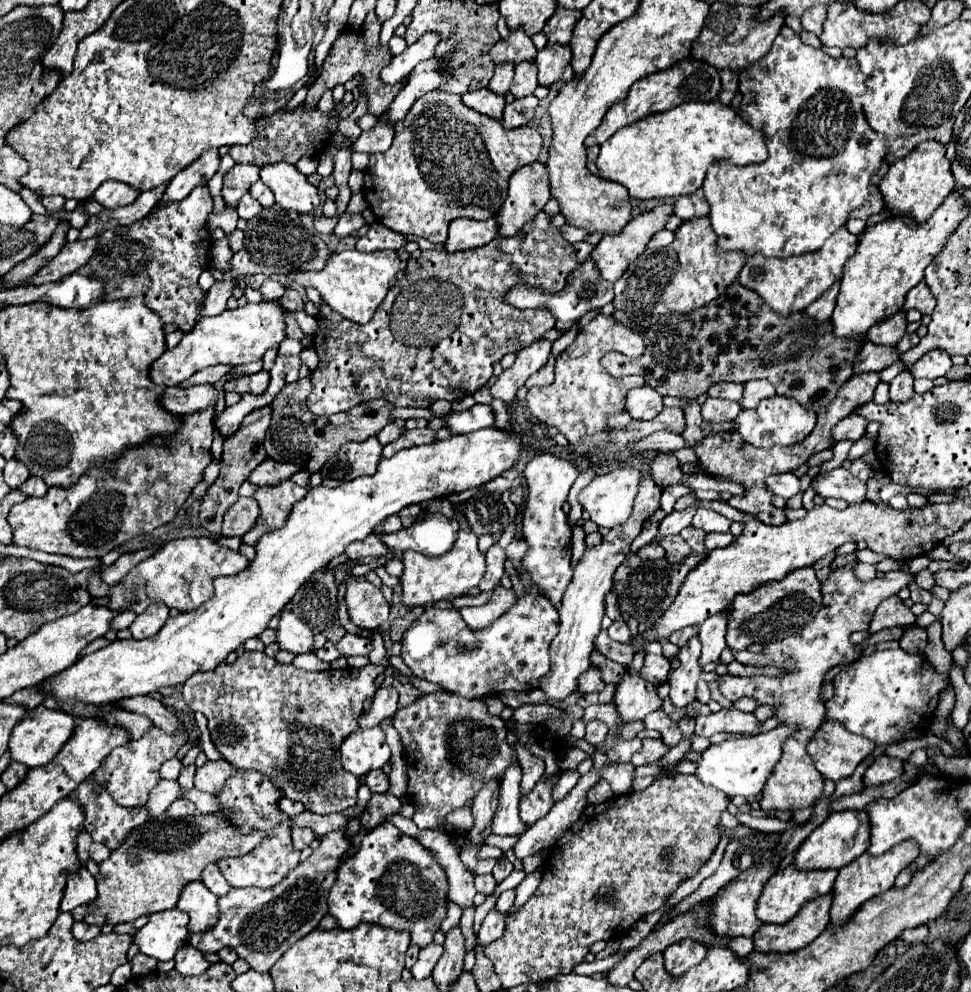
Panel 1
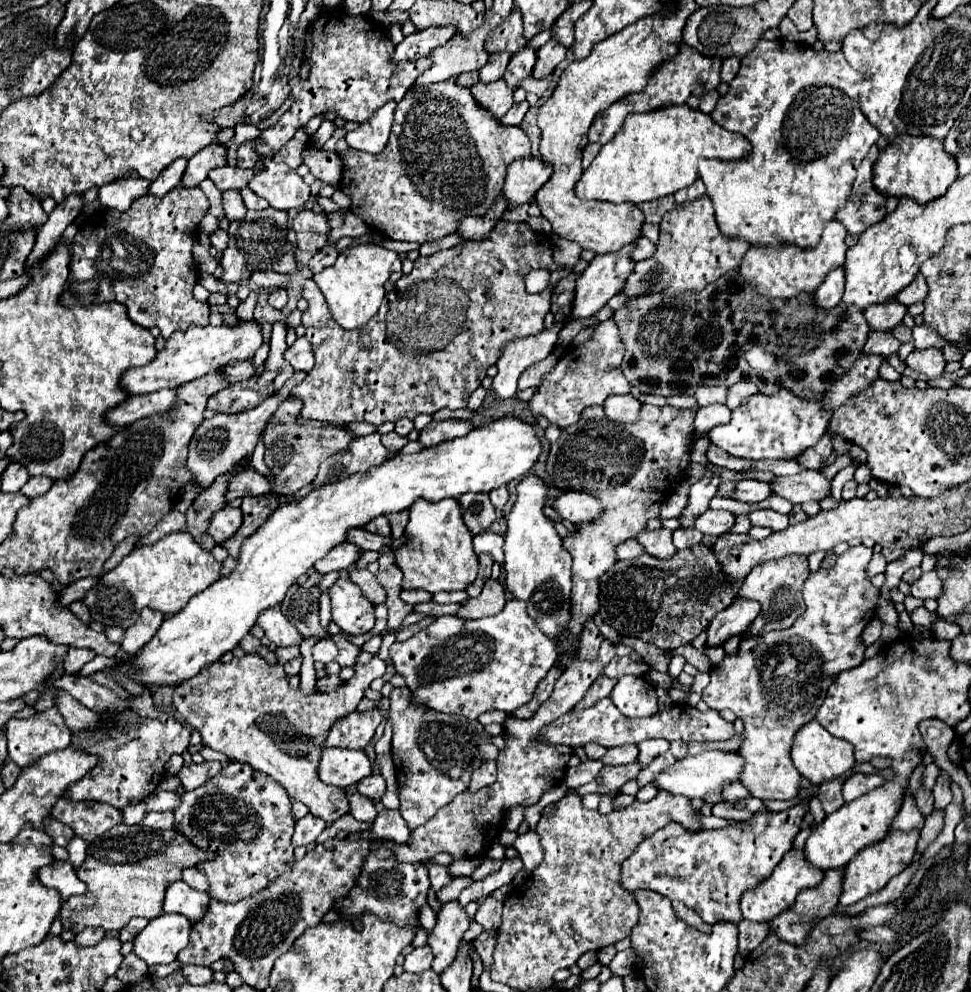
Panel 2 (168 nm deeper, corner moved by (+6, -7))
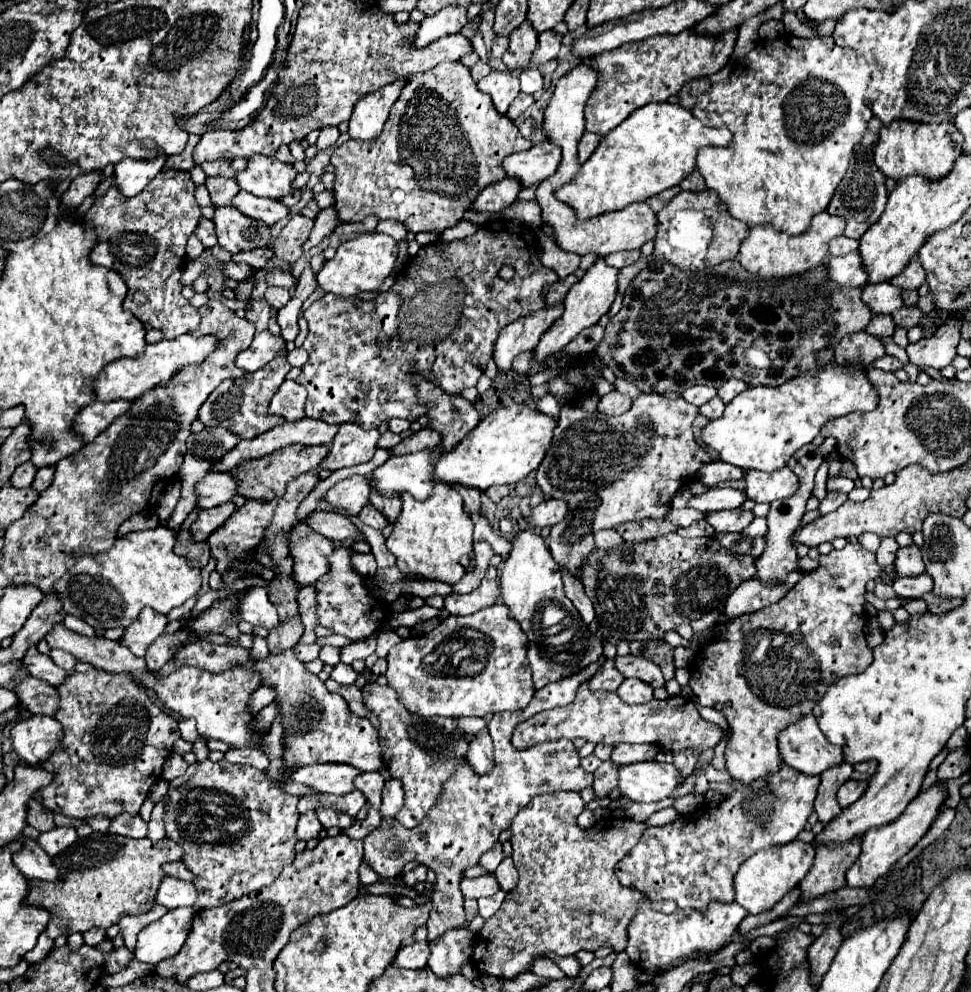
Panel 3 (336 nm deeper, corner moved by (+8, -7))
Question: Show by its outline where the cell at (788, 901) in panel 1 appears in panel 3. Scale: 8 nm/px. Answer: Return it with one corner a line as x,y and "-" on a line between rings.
800,840
788,842
786,846
774,846
760,850
752,858
748,858
738,874
734,876
734,888
736,888
736,902
746,908
750,914
760,914
770,910
792,886
798,886
798,882
810,872
814,862
814,846
804,844

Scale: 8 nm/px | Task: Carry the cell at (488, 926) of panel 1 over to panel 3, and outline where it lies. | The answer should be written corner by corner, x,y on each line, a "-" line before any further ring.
500,890
498,894
494,894
494,896
490,896
490,898
480,898
480,900
478,900
480,916
482,916
484,920
492,918
492,916
498,912
498,908
500,908
500,904
502,904
504,896
506,896
506,892
502,892
502,890

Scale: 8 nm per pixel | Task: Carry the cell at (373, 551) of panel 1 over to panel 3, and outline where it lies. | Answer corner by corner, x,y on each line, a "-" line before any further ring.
300,522
294,526
290,550
290,556
294,558
294,580
306,586
314,584
328,572
328,558
336,546
332,540
316,534
312,528

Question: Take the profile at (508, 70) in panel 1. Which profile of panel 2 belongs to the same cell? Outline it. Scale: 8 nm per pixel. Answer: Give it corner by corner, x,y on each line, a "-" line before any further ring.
494,52
490,54
488,58
488,64
480,68
480,80
482,82
494,82
494,80
500,80
506,66
508,66
508,60
510,60
510,54
506,52

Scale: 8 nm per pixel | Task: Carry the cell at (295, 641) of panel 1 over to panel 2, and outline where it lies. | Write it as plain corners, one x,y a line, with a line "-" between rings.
278,608
264,610
258,616
256,624
264,630
264,634
276,646
290,646
290,644
300,644
302,642
302,636
298,634
298,630
294,630
294,626
290,626
286,616

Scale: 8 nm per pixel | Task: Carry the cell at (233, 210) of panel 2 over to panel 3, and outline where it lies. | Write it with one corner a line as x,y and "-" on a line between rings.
208,178
206,188
208,188
212,204
216,208
232,206
232,198
236,196
236,192
240,192
234,178

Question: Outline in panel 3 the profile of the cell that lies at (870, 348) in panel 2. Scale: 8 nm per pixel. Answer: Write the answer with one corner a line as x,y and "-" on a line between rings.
878,314
870,320
870,324
866,326
866,332
872,334
874,338
892,338
896,326
892,322
892,316
886,316
886,314

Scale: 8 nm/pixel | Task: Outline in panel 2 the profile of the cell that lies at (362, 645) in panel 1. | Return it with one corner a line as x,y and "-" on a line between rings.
330,636
322,638
322,640
320,640
320,642
316,642
316,644
314,644
314,648
312,648
312,658
314,658
314,660
318,660
318,662
328,664
328,662
336,660
336,656
338,656
338,648
336,648
336,644
332,642
332,638
330,638

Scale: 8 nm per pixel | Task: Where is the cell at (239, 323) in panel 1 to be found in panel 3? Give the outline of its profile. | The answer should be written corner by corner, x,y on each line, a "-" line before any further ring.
182,334
180,338
174,338
174,340
160,340
156,344
148,344
142,356
122,358
122,360
108,364
94,382
96,396
102,402
110,402
118,398
136,400
142,394
146,394
146,390
154,390
156,386
166,386
170,378
174,378
184,366
198,366
200,362
204,362
204,358
208,358
208,354
216,350
216,346
220,346
220,340
216,336
196,338
192,334

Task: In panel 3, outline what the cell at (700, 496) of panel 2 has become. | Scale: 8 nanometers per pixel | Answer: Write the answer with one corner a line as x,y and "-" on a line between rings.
708,462
704,468
700,468
700,474
696,474
698,482
706,488
714,488
718,482
724,480
738,480
744,476
744,470
728,464
728,462

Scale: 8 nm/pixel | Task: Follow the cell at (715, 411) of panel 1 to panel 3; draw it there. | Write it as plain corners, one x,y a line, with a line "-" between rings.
716,396
712,398
710,402
706,402
704,406
700,406
700,414
706,416
708,420
714,420
714,418
720,418
720,414
724,412
724,402

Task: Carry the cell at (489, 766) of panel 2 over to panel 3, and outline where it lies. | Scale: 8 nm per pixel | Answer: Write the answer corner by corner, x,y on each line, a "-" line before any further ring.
488,730
478,732
474,740
470,742
470,750
466,754
466,760
472,766
474,774
488,774
488,770
492,770
494,766
492,754
494,754
494,746
492,746

